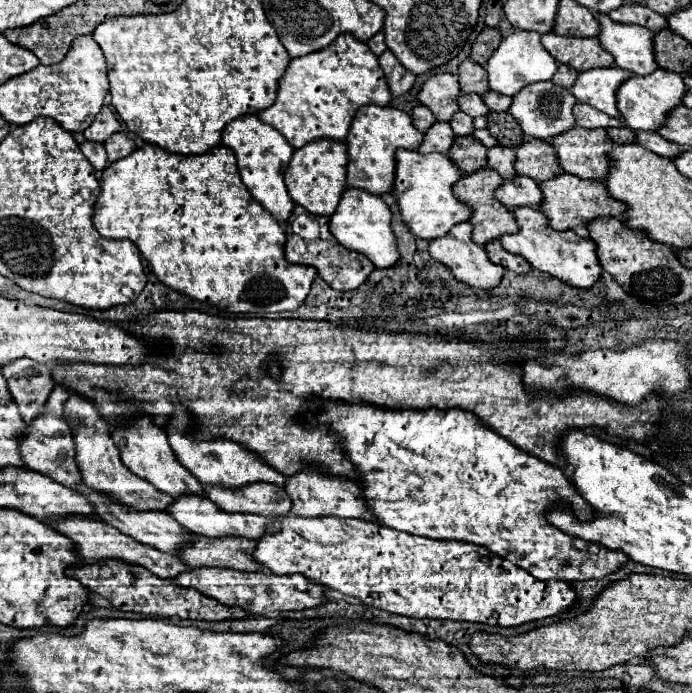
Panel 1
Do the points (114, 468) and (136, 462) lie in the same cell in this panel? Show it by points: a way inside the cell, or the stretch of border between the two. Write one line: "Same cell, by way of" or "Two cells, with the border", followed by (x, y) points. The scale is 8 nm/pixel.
Two cells, with the border (110, 433), (114, 445), (120, 451), (122, 463), (134, 475), (137, 475), (140, 479), (145, 479), (160, 491), (171, 495), (175, 500)

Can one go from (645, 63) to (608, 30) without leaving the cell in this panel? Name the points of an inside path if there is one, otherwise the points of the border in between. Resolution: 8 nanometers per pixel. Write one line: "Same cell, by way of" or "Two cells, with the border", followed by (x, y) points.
Same cell, by way of (645, 53), (633, 42)

